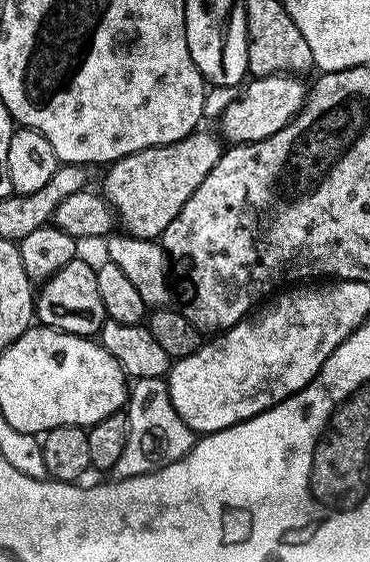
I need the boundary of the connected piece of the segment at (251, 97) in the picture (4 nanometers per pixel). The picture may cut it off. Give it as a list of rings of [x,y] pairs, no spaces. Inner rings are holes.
[[[273,74],[247,81],[246,91],[239,98],[232,99],[222,110],[221,137],[227,143],[241,144],[264,140],[280,132],[280,128],[287,126],[306,103],[308,86],[302,82],[305,81],[301,77],[288,74]]]

